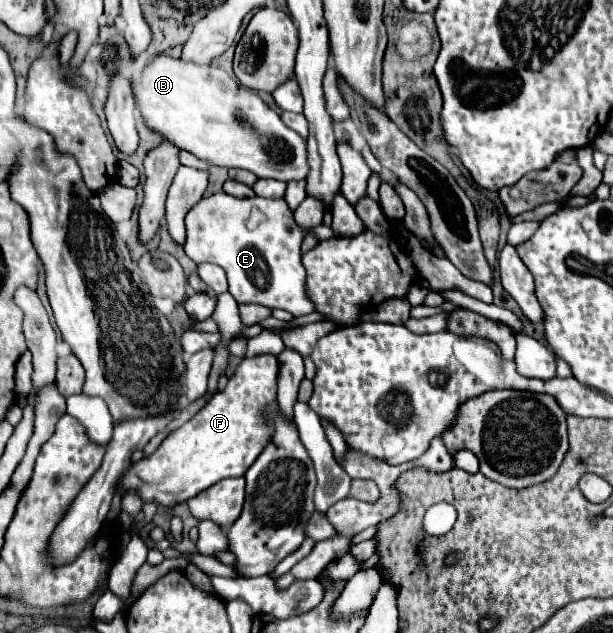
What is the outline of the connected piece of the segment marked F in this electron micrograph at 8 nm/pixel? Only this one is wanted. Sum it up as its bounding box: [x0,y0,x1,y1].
[117,355,279,507]

